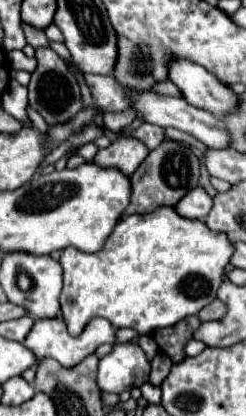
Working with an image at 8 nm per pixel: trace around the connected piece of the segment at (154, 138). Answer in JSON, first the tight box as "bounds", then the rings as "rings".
{"bounds":[128,123,166,149],"rings":[[[142,123],[142,127],[138,127],[136,131],[132,131],[132,133],[128,133],[128,135],[136,135],[136,137],[140,137],[142,141],[146,141],[146,143],[148,143],[148,145],[146,145],[148,149],[156,149],[156,147],[166,139],[164,129],[152,125],[152,123]]]}

